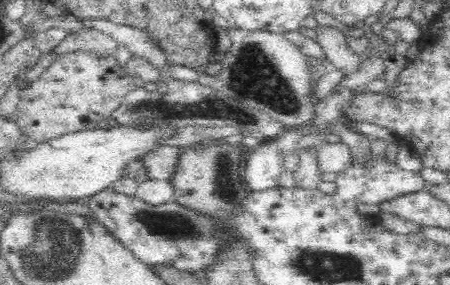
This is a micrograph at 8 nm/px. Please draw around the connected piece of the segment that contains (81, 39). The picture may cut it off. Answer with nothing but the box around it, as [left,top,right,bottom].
[54,28,118,58]

